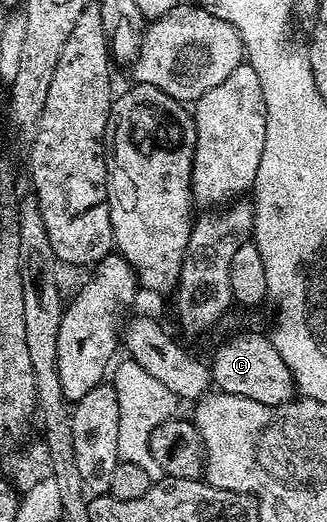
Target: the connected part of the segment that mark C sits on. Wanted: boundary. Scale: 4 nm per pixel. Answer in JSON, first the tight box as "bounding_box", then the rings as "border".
{"bounding_box":[209,332,296,408],"border":[[[243,332],[232,340],[227,340],[209,360],[214,387],[221,392],[237,394],[241,398],[253,398],[253,402],[265,402],[265,406],[276,408],[279,404],[289,404],[296,399],[295,376],[285,366],[285,358],[277,354],[270,335],[257,336],[253,332]]]}

